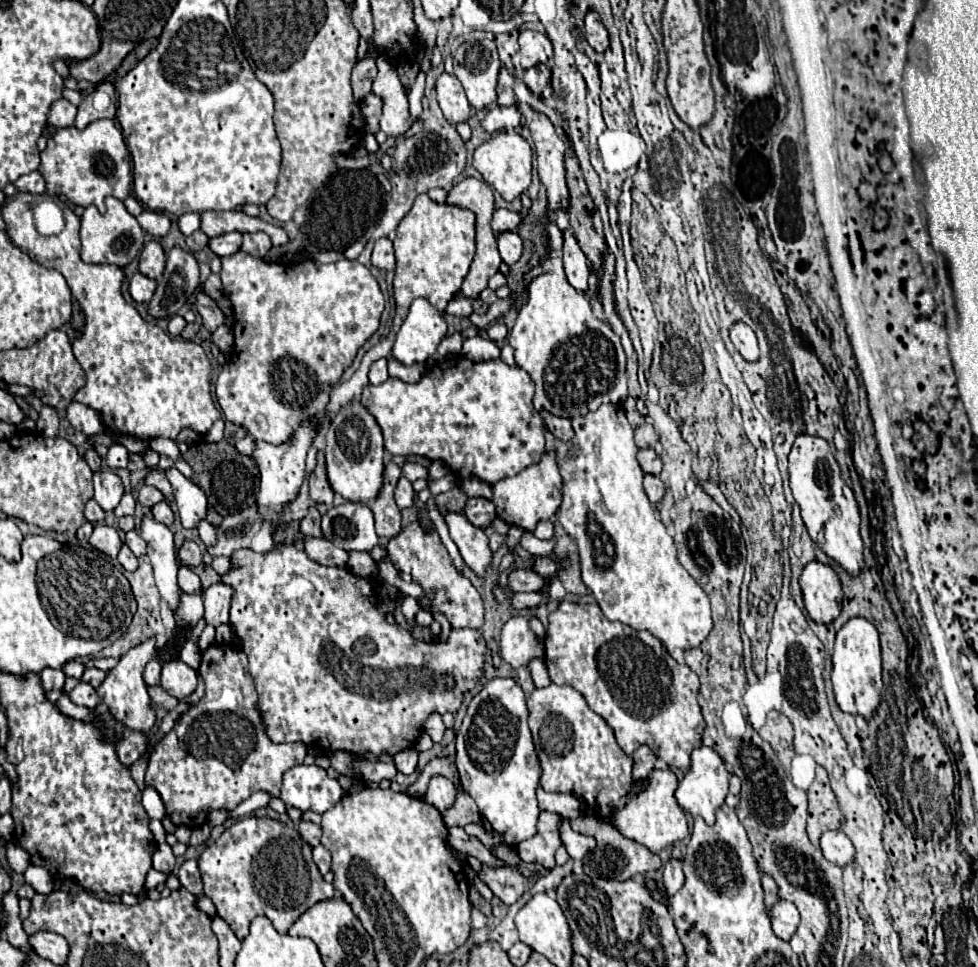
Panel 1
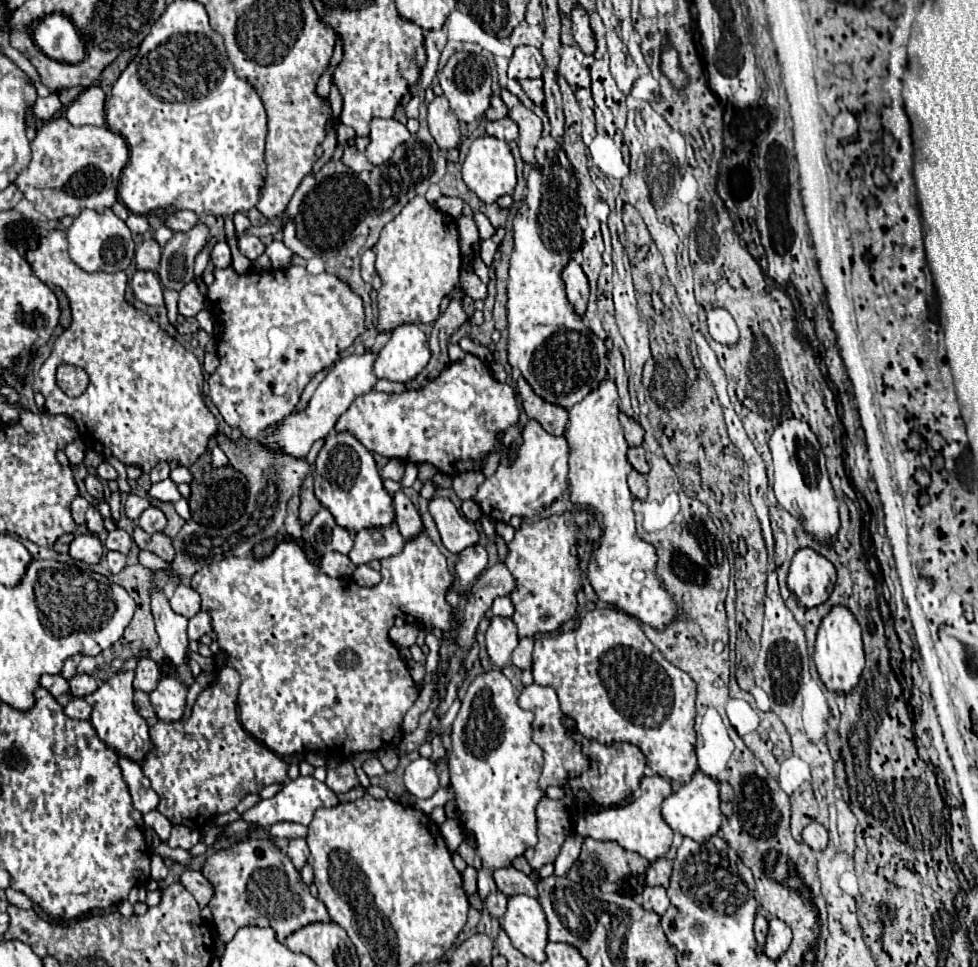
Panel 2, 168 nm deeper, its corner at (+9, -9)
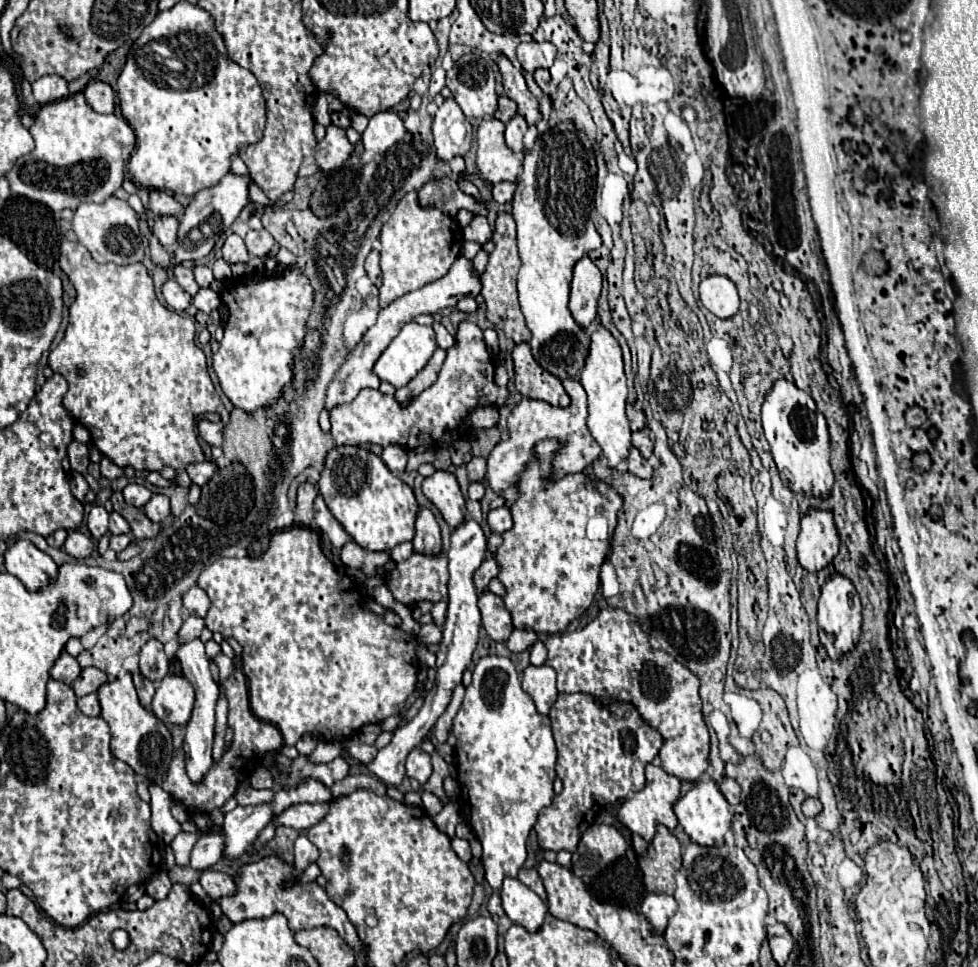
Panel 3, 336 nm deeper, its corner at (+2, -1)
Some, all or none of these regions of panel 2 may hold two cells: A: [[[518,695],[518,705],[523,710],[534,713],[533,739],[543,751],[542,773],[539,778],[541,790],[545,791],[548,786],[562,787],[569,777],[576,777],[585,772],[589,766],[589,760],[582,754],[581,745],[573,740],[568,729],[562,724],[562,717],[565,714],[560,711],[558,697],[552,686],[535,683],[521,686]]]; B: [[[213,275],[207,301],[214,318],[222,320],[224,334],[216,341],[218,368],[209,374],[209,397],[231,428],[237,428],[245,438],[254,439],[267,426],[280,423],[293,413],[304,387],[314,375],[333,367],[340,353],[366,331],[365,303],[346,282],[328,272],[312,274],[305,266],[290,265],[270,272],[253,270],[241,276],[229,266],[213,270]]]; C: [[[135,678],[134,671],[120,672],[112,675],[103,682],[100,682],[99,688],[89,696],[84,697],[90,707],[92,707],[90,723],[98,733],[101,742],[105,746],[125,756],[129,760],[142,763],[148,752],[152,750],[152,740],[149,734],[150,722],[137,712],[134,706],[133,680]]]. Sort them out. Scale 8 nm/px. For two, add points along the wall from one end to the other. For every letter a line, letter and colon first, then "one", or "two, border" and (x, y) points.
A: one
B: one
C: one

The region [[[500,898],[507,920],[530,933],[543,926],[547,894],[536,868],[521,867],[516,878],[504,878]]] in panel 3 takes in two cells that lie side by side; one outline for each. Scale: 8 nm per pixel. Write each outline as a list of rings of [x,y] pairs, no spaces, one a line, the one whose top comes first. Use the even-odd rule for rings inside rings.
[[[521,867],[516,878],[523,882],[525,886],[531,888],[531,890],[533,890],[537,896],[540,896],[543,901],[546,901],[547,894],[545,887],[541,881],[541,877],[539,877],[539,873],[537,872],[536,868]]]
[[[504,878],[500,898],[507,920],[523,926],[530,933],[543,926],[544,918],[548,914],[546,901],[518,878]]]

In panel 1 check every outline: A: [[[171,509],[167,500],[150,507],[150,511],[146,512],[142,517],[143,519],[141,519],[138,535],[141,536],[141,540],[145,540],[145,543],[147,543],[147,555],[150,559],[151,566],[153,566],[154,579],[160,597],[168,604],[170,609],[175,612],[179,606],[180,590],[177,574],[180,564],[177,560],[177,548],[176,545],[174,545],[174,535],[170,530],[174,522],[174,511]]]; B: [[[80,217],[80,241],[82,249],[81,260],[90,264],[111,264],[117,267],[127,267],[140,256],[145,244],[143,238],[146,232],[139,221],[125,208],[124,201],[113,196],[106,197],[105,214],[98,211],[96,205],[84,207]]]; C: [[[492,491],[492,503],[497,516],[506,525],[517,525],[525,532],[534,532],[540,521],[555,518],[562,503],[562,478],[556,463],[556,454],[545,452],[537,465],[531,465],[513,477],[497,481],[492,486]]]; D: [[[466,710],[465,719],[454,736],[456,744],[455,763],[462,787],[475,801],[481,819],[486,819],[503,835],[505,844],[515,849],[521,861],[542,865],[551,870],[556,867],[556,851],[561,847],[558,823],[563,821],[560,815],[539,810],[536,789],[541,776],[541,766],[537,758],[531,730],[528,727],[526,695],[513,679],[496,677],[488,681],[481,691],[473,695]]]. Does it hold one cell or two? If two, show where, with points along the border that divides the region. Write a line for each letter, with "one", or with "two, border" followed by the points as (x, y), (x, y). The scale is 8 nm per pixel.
A: two, border (151, 511), (154, 518), (169, 528)
B: one
C: one
D: two, border (540, 810), (535, 826), (536, 831), (528, 838), (525, 838), (515, 849)

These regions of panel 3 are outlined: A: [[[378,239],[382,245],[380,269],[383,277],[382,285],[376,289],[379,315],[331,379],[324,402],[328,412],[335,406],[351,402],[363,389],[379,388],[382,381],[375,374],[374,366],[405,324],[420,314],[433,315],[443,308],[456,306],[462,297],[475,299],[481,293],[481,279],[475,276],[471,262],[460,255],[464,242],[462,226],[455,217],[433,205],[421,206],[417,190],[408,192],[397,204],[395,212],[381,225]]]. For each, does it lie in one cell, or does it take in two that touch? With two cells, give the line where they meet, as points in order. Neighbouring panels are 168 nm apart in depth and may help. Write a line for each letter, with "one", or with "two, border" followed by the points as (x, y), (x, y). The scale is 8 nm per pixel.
A: two, border (460, 256), (440, 278), (411, 290), (380, 308)

